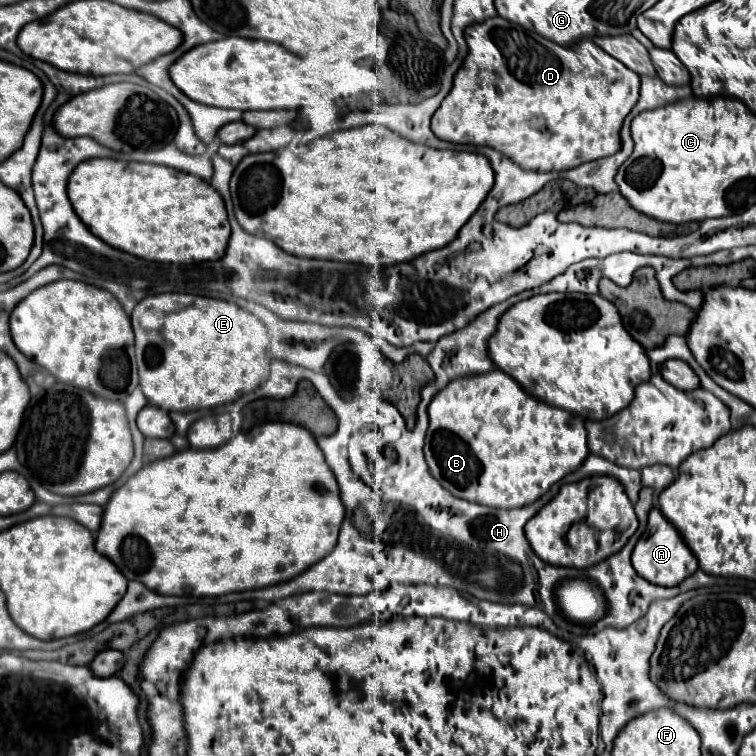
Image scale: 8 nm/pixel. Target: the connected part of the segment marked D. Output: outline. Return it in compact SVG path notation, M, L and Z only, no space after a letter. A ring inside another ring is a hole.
M492 17L490 21L482 21L478 25L466 27L466 43L468 43L470 51L468 51L462 67L454 75L454 87L450 89L450 93L446 95L446 99L442 101L442 105L436 109L436 113L432 117L432 131L434 131L436 137L440 137L440 139L450 143L492 147L492 149L504 153L506 157L510 157L522 169L530 169L530 171L574 169L574 167L578 167L582 163L588 163L588 161L594 161L594 159L602 159L606 155L614 155L620 149L618 133L620 133L624 117L630 113L630 109L638 101L640 77L632 69L626 69L620 61L614 61L614 57L610 57L608 53L602 53L602 49L598 49L590 39L582 39L582 41L578 41L572 47L562 47L562 45L556 45L556 43L540 37L538 33L526 31L524 27L520 27L520 25L516 25L516 23L508 21L508 19Z

